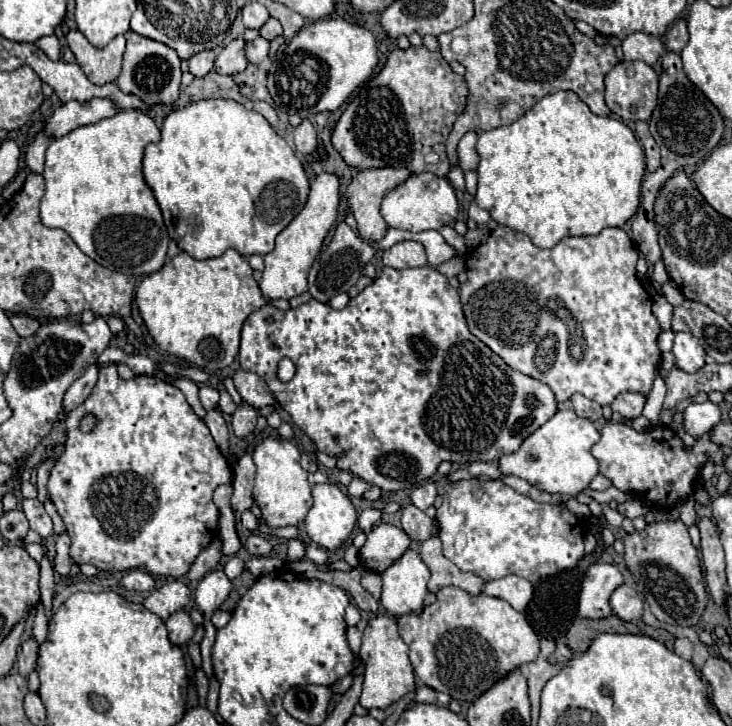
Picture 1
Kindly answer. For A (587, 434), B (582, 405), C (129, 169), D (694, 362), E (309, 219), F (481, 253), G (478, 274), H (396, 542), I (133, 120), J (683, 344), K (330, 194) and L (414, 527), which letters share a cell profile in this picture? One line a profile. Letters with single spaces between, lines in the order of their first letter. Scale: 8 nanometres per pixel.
A
B
C I
D J
E K
F G
H
L

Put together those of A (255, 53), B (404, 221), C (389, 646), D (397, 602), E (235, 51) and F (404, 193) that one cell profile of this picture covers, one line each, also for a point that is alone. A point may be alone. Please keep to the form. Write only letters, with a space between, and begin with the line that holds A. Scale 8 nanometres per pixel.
A
B F
C
D
E

